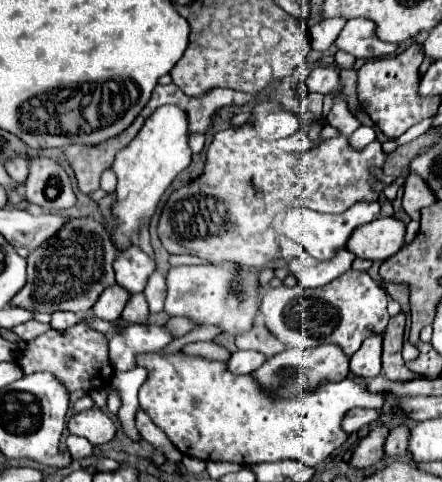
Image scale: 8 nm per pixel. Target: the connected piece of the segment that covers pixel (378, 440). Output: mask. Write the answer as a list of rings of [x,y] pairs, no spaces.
[[[378,424],[362,439],[352,454],[349,466],[371,466],[384,457],[384,442],[389,434],[388,425]]]

